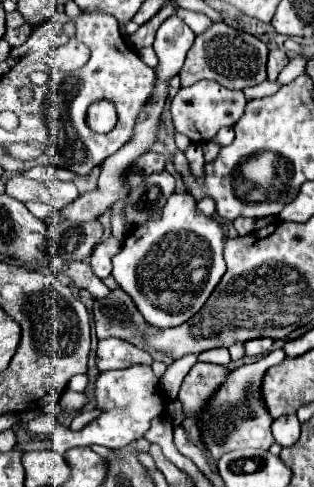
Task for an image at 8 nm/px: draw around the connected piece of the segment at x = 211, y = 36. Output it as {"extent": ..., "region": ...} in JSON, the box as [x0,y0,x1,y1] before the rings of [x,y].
{"extent":[178,22,268,90],"region":[[[214,22],[210,30],[196,36],[194,46],[190,46],[190,52],[178,76],[184,88],[206,78],[206,80],[222,82],[230,90],[244,90],[248,86],[256,86],[266,80],[266,58],[268,58],[268,48],[264,42],[242,30],[234,30],[222,22]]]}

